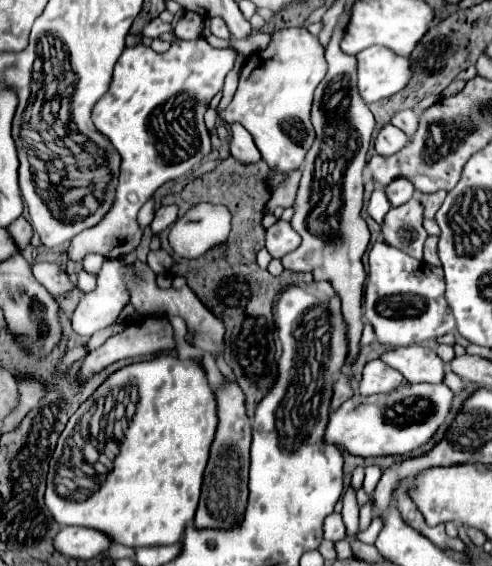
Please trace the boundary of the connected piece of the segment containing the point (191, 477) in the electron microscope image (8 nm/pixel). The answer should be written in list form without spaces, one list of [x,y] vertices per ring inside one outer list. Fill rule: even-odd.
[[[160,354],[153,357],[153,360],[131,364],[127,368],[121,368],[115,374],[111,374],[97,388],[97,392],[89,397],[71,416],[73,427],[68,425],[60,439],[65,440],[70,436],[80,419],[96,404],[98,398],[107,396],[111,392],[111,388],[123,388],[127,382],[135,384],[139,390],[137,412],[125,430],[123,446],[119,448],[119,454],[115,456],[113,468],[107,474],[105,482],[101,484],[101,488],[93,496],[89,496],[83,502],[71,502],[71,500],[61,498],[55,492],[54,478],[58,459],[62,456],[65,445],[57,445],[53,456],[51,456],[51,461],[49,461],[45,506],[53,514],[53,518],[59,526],[85,526],[85,528],[101,530],[103,534],[109,534],[109,540],[113,544],[123,544],[123,546],[131,546],[131,548],[135,548],[135,546],[171,546],[171,544],[179,542],[179,538],[183,536],[185,524],[189,524],[193,520],[195,510],[197,510],[203,470],[207,466],[209,446],[213,442],[215,428],[217,428],[215,396],[213,396],[211,386],[207,384],[203,368],[197,362],[193,362],[193,360],[183,362],[173,354]]]

